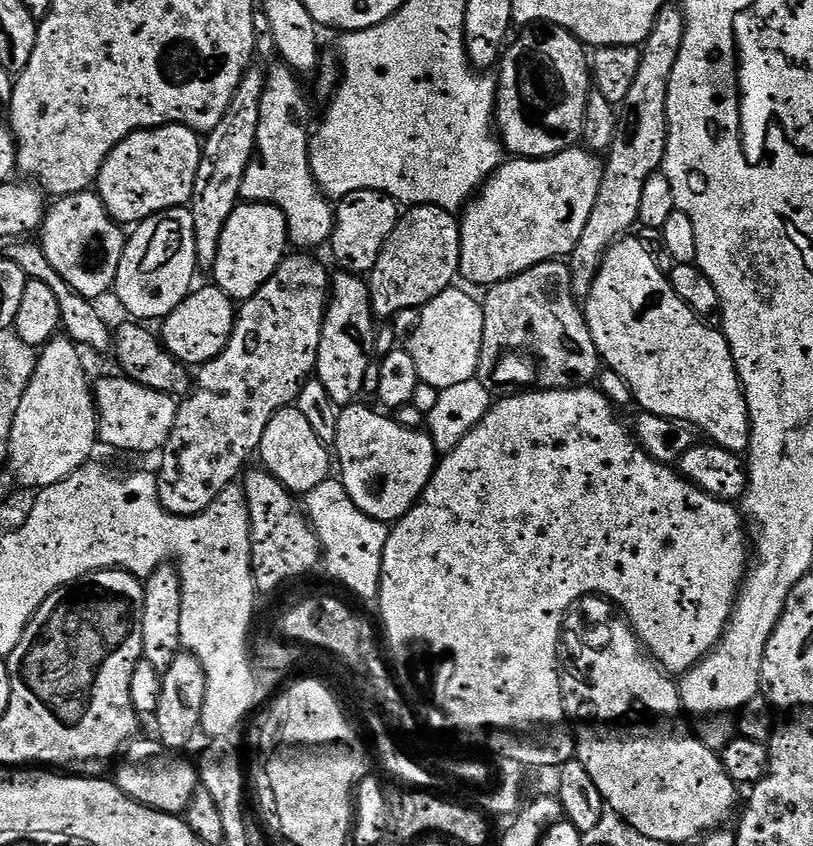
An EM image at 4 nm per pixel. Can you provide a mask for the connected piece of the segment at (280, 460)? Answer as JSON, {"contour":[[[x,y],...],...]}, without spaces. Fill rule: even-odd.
{"contour":[[[289,406],[275,412],[266,426],[266,434],[262,434],[262,442],[258,456],[264,459],[263,467],[272,473],[283,488],[293,494],[308,493],[324,480],[329,479],[328,467],[333,467],[334,460],[330,448],[320,441],[316,428],[296,409]],[[329,456],[329,457],[328,457]]]}

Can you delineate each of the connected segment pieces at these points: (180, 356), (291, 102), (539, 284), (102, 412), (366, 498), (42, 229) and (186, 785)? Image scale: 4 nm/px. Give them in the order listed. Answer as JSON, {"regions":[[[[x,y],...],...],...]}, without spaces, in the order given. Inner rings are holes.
{"regions":[[[[215,286],[198,288],[189,291],[184,301],[162,321],[164,347],[185,366],[203,366],[216,357],[228,345],[232,327],[238,319],[232,297],[226,295],[222,289]]],[[[276,62],[271,65],[272,69],[267,69],[266,79],[264,81],[264,93],[262,94],[262,102],[260,103],[260,121],[258,122],[258,134],[256,135],[256,155],[252,157],[252,161],[248,164],[246,174],[242,178],[242,190],[240,191],[240,199],[244,202],[254,204],[272,204],[278,210],[282,210],[282,214],[288,220],[288,238],[289,241],[300,250],[314,250],[319,244],[327,245],[332,239],[332,229],[334,227],[334,208],[330,203],[329,197],[325,196],[320,190],[320,185],[312,177],[312,161],[310,159],[310,132],[308,136],[308,128],[304,123],[308,120],[308,100],[304,97],[304,92],[300,89],[297,73],[293,72],[287,64]]],[[[547,260],[520,276],[491,285],[487,292],[488,297],[482,300],[484,337],[476,376],[489,390],[495,389],[495,384],[501,384],[504,388],[511,384],[532,386],[539,376],[539,387],[544,390],[584,386],[599,377],[602,371],[600,351],[594,346],[581,301],[572,290],[572,270],[567,263]]],[[[119,375],[108,376],[94,384],[98,413],[98,440],[123,452],[156,452],[163,449],[176,421],[177,401],[153,388]]],[[[360,402],[347,405],[341,412],[344,413],[336,420],[334,456],[338,461],[338,468],[340,464],[339,479],[343,481],[349,498],[362,514],[372,519],[385,522],[401,520],[424,495],[424,488],[432,480],[432,474],[436,470],[438,453],[431,436],[424,430],[403,428],[391,415],[363,408]]],[[[95,191],[61,196],[53,204],[38,229],[38,240],[50,265],[78,294],[97,298],[103,292],[111,293],[124,253],[125,229],[112,219]]],[[[136,738],[127,745],[123,753],[124,765],[114,775],[115,783],[130,798],[142,802],[151,808],[157,808],[160,812],[180,814],[187,809],[192,795],[198,790],[198,768],[195,763],[187,764],[179,760],[179,755],[165,754],[161,745],[155,739],[140,740]],[[161,752],[161,753],[160,753]],[[168,755],[168,756],[163,756]]]]}

